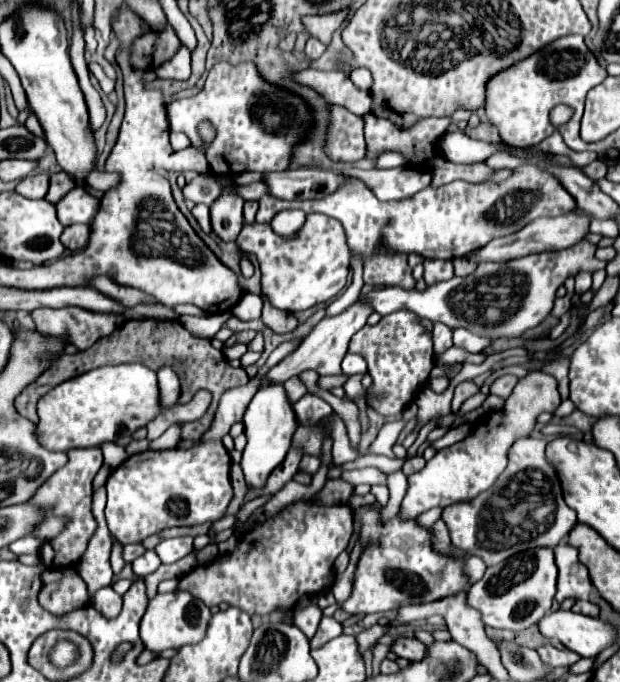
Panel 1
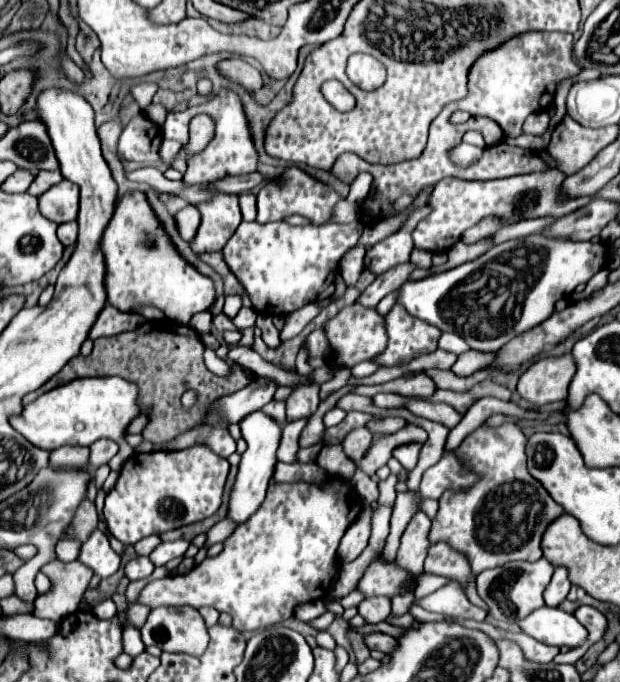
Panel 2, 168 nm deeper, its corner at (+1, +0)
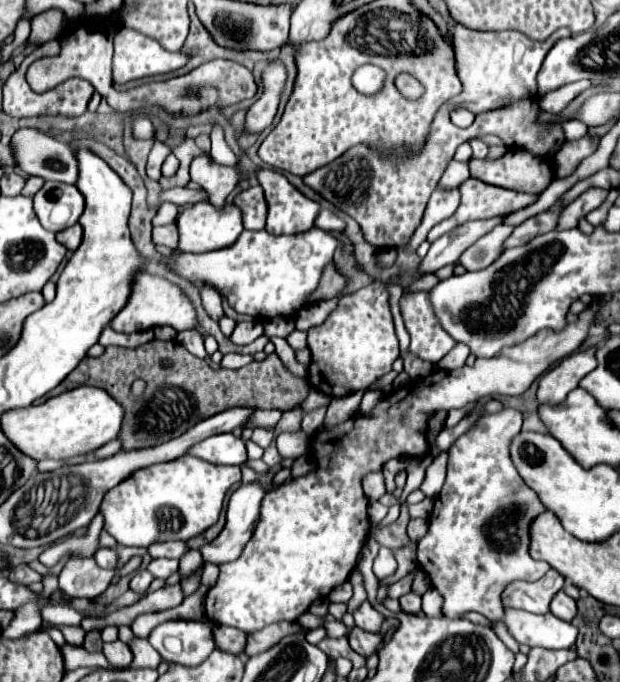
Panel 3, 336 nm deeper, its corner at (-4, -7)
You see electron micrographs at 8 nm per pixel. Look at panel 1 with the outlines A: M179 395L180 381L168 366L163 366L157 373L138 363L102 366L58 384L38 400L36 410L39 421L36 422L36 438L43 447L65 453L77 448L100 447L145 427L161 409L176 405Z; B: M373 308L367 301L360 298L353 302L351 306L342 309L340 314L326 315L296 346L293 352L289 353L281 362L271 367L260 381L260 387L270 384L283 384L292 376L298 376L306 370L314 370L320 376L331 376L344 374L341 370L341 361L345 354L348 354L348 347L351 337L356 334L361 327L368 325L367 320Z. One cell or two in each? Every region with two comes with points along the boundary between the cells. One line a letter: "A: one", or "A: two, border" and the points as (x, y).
A: two, border (156, 373), (158, 405), (162, 408)
B: one

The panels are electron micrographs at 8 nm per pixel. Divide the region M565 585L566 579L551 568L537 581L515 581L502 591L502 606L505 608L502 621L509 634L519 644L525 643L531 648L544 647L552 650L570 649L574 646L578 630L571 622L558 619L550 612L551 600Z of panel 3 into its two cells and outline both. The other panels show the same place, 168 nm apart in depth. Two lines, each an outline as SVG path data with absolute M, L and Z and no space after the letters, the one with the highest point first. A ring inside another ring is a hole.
M551 568L537 581L510 583L502 591L502 606L505 609L512 608L536 614L549 613L551 600L558 591L564 589L565 585L566 579Z
M508 608L502 621L519 644L525 643L531 648L570 649L578 634L571 622L558 619L551 612L536 614Z

